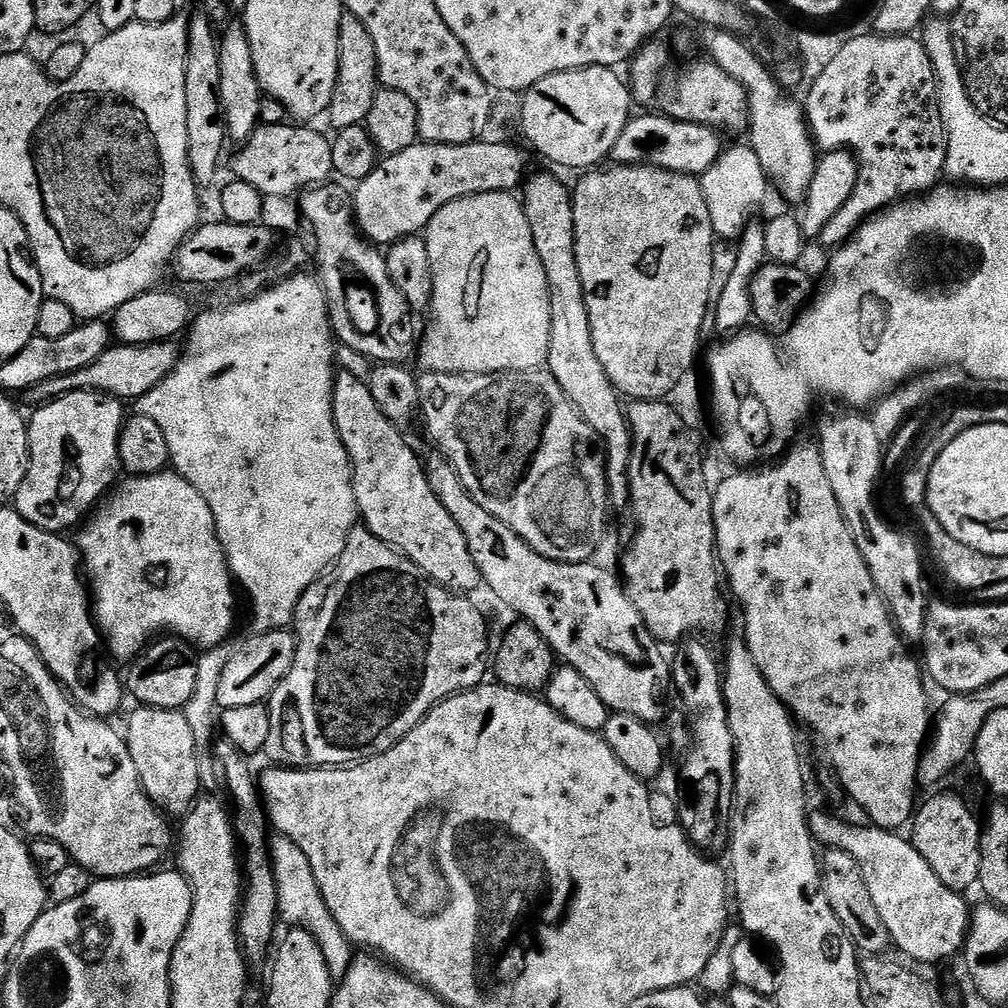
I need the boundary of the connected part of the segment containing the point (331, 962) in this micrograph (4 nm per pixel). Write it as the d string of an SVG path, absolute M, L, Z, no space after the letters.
M276 834L269 841L269 860L274 870L275 886L278 891L277 915L279 919L283 923L285 921L285 925L289 927L302 928L311 934L320 946L332 980L334 982L344 980L354 959L354 948L342 934L338 922L335 922L333 915L330 914L329 907L326 906L325 899L322 898L321 891L318 889L306 854L303 854L302 848L295 846L294 842Z

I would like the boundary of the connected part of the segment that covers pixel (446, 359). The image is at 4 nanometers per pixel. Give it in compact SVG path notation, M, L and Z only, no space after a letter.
M495 192L494 194L474 194L466 198L458 198L434 218L423 238L428 243L430 250L430 270L434 290L432 291L432 302L430 313L432 317L428 320L428 329L423 329L418 340L418 360L420 356L421 369L424 372L445 372L446 374L490 374L491 372L531 372L540 370L547 365L548 347L550 346L550 290L546 286L546 274L542 270L542 262L538 258L538 250L534 250L534 234L530 234L530 222L526 222L523 203L511 192Z

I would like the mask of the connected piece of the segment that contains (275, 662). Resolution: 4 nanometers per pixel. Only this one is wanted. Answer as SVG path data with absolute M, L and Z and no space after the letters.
M291 631L265 632L249 637L236 653L228 656L226 670L222 670L222 678L218 681L217 709L265 703L271 697L272 691L280 685L282 678L286 678L294 662L296 638Z

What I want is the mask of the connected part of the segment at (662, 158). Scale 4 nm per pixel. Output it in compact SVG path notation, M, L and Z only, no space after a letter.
M655 114L656 116L633 115L627 126L618 134L618 142L614 142L611 159L616 164L645 164L651 168L661 168L671 172L681 172L687 176L699 177L719 158L722 151L721 133L708 127L707 124L687 124L681 120L674 120L670 116Z

